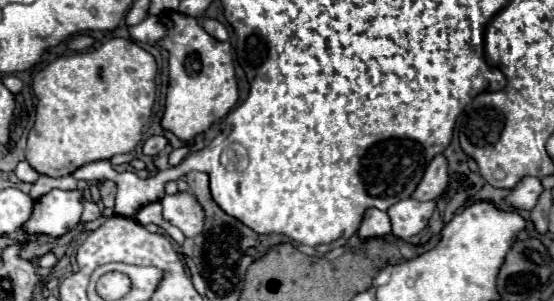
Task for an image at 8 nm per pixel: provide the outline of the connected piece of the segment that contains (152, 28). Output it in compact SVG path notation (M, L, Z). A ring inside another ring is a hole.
M146 16L140 24L128 26L128 32L138 42L156 44L156 40L160 40L164 36L164 26L160 26L160 20L156 16Z

